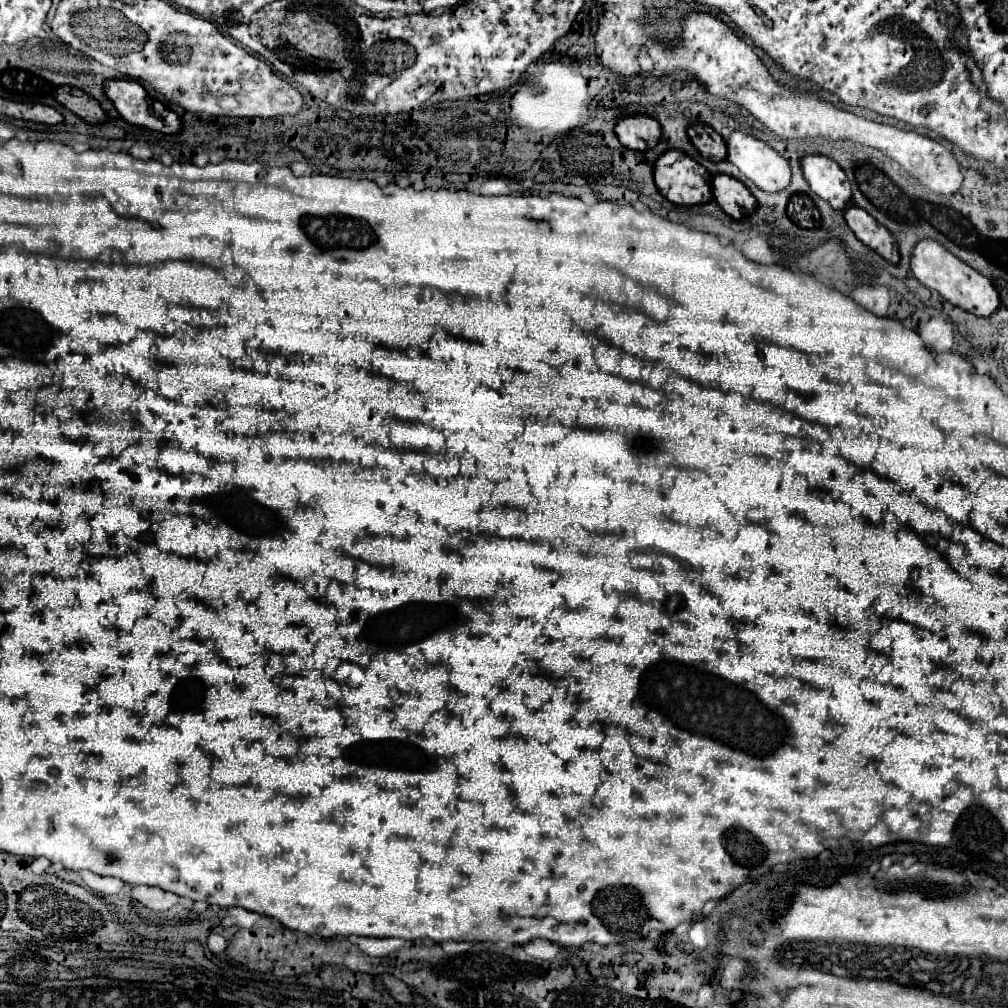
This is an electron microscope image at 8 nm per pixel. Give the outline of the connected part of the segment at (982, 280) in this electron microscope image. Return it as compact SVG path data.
M924 238L914 246L914 252L910 256L910 268L914 276L920 280L920 284L924 284L930 290L940 292L950 304L960 306L972 314L990 316L1000 306L1000 298L992 282L980 272L976 272L974 268L970 268L966 262L962 262L958 256L948 252L940 242L932 238Z

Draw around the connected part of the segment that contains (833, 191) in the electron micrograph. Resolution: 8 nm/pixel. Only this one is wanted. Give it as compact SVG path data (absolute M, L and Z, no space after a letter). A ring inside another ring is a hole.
M806 154L800 158L800 168L810 188L820 198L828 200L832 208L844 210L850 204L852 194L848 178L832 158L822 154Z

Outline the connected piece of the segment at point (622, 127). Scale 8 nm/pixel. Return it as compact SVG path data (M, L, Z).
M630 114L630 116L622 116L616 122L614 132L616 132L620 144L624 144L626 148L644 150L644 148L652 148L652 144L656 144L656 140L662 134L662 128L660 128L658 120L648 114Z

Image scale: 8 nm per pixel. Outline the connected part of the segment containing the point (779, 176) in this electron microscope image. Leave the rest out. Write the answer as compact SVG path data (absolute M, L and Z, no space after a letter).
M732 130L726 138L728 160L760 190L778 192L790 182L788 162L766 142L744 130Z

